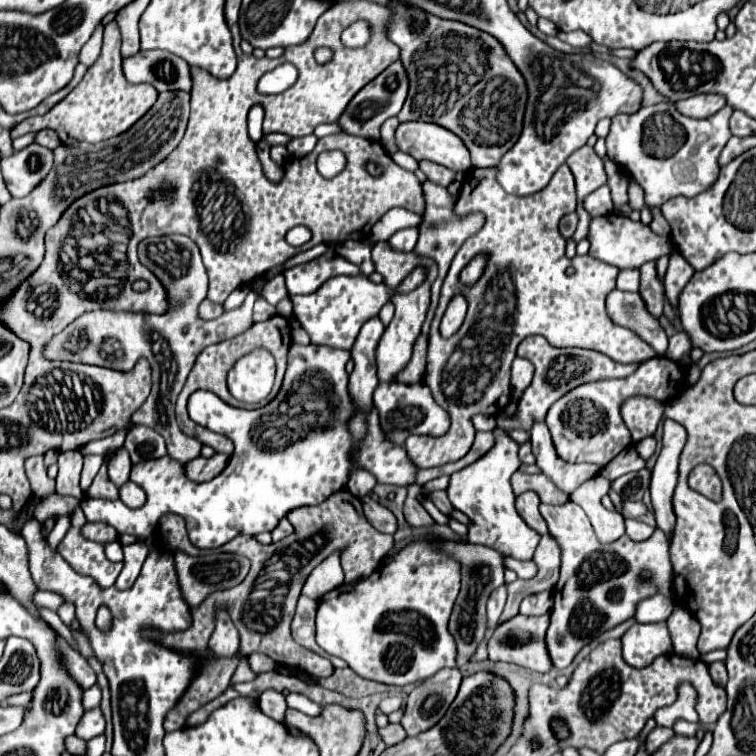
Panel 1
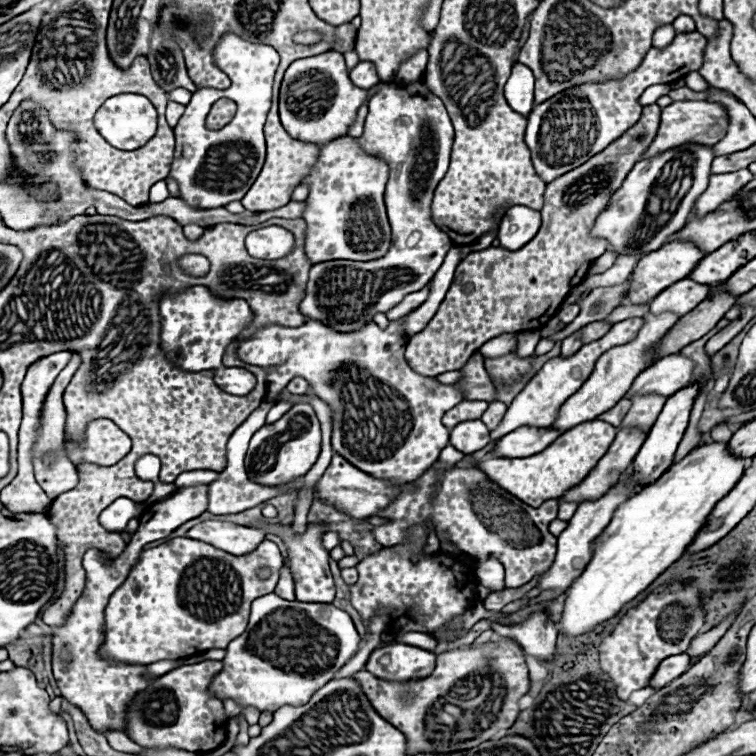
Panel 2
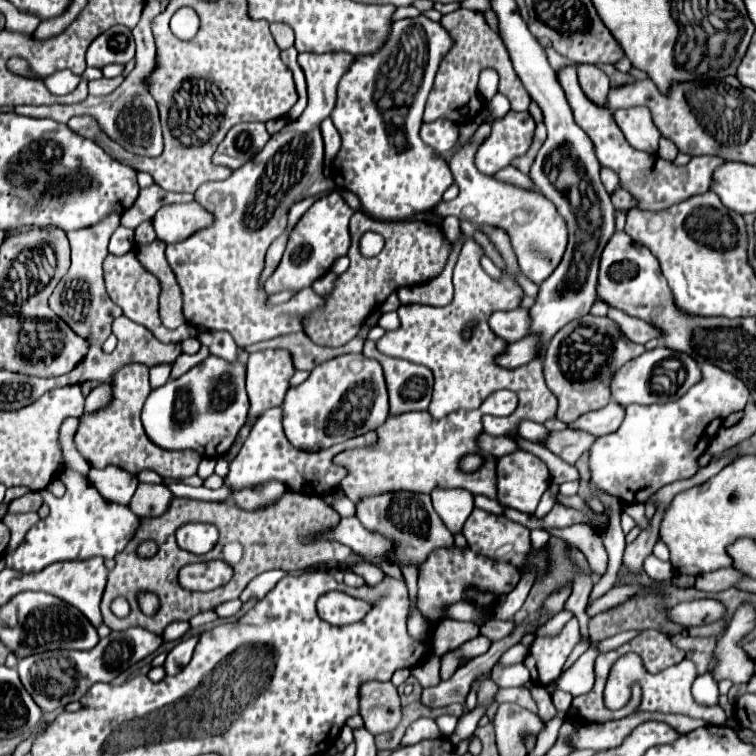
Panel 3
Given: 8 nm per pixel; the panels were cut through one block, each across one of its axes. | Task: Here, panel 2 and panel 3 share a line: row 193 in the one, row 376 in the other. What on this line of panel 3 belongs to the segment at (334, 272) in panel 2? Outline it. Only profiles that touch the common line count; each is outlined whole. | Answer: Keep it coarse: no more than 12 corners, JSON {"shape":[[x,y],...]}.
{"shape":[[372,340],[362,354],[384,368],[390,414],[428,408],[430,368],[384,356]]}

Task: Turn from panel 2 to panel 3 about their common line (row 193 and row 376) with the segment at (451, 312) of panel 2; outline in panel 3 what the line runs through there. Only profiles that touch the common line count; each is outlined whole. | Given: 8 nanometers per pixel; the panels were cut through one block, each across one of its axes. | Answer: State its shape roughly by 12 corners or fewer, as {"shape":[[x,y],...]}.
{"shape":[[586,314],[550,340],[544,376],[558,418],[612,400],[610,378],[646,348]]}

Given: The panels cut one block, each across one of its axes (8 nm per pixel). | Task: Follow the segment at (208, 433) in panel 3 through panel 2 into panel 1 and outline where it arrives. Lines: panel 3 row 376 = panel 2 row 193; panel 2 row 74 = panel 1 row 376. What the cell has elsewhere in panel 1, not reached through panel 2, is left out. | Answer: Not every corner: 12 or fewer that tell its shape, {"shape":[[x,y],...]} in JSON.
{"shape":[[264,348],[228,372],[230,394],[260,402],[272,390],[276,368]]}

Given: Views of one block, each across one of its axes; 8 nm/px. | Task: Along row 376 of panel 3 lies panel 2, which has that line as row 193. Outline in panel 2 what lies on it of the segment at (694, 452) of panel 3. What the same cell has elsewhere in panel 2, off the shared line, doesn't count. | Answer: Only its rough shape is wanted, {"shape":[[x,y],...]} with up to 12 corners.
{"shape":[[748,168],[712,174],[692,208],[706,216],[754,176]]}

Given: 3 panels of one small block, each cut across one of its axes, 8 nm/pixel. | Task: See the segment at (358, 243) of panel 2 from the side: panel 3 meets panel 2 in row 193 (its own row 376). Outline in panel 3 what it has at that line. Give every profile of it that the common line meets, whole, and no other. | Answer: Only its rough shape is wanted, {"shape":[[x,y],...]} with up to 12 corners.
{"shape":[[362,354],[288,388],[286,438],[308,452],[390,414],[382,366]]}

